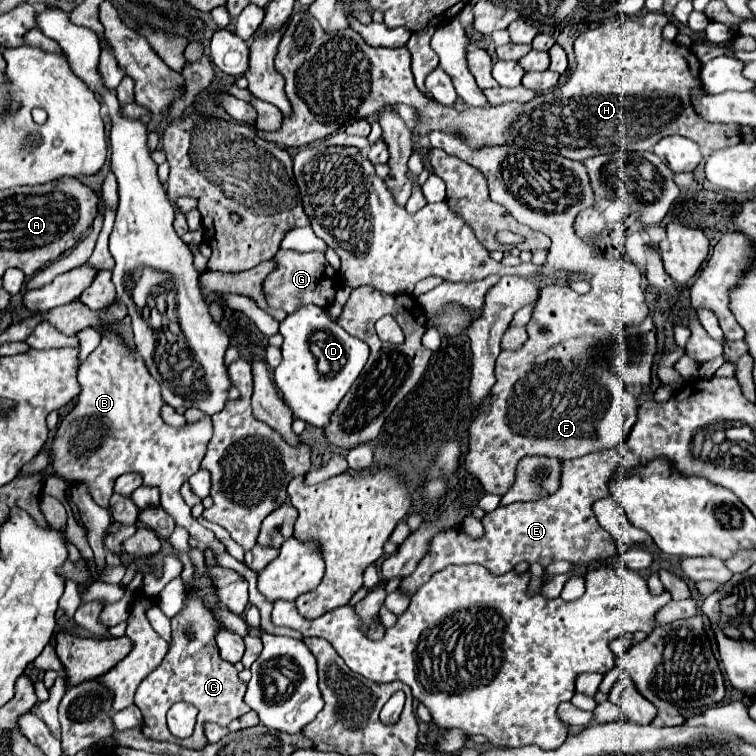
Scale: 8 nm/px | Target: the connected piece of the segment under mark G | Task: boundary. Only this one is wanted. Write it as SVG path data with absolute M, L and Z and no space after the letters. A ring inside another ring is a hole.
M280 250L274 260L278 260L278 272L274 272L274 276L270 276L270 280L266 280L264 284L264 292L270 308L282 308L286 314L294 314L308 304L328 308L334 302L336 290L342 286L342 282L338 272L334 270L334 288L332 288L328 278L328 264L322 252L316 250L316 252L300 254L296 250Z

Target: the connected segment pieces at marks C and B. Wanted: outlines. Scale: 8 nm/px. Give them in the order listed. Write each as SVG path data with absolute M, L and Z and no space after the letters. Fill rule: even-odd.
M194 576L192 584L186 586L186 608L182 612L178 612L170 624L172 624L172 642L168 646L168 652L164 656L164 660L160 662L158 668L154 668L138 686L136 690L136 706L140 708L142 712L142 732L148 736L148 738L154 738L154 740L166 740L166 742L174 742L174 744L180 744L184 748L204 748L206 746L206 736L204 736L204 728L202 724L204 722L214 722L214 724L220 724L220 726L228 726L232 720L240 718L242 714L250 712L250 708L246 706L244 702L244 692L246 692L246 684L238 678L238 670L236 666L232 664L226 664L220 654L218 654L218 646L216 646L216 634L220 628L224 628L222 620L216 618L214 610L208 608L208 600L214 598L218 602L218 596L216 596L216 588L214 584L210 582L208 576ZM176 702L190 702L194 706L198 706L200 714L198 714L198 722L196 722L196 728L194 728L194 734L190 738L174 738L168 730L168 726L164 724L164 718L166 718L166 712L172 704Z
M102 328L102 342L100 346L80 364L78 370L78 382L80 382L80 396L78 396L78 404L76 408L60 422L58 432L54 436L54 444L52 444L52 460L54 460L54 470L60 478L64 478L68 484L72 482L84 482L88 484L88 490L92 494L92 498L96 500L96 504L108 508L108 500L114 493L112 490L114 482L118 476L126 474L126 472L138 472L144 478L146 486L158 486L160 488L160 500L162 500L162 508L168 510L168 514L176 520L178 526L186 528L190 532L192 538L198 538L202 546L212 546L218 550L220 556L220 566L224 568L232 568L240 574L246 576L248 584L250 584L250 602L258 608L261 616L261 627L270 634L288 636L302 640L303 636L295 630L281 627L276 628L271 622L271 612L273 605L266 599L256 588L256 572L252 572L250 568L246 568L244 564L240 564L236 558L232 558L230 554L226 554L224 546L216 540L214 532L204 528L200 522L196 522L190 514L190 506L182 500L180 496L180 486L200 468L200 462L206 454L206 446L210 442L212 436L212 422L206 416L206 420L198 420L196 424L186 424L182 428L174 428L168 426L162 418L160 418L160 408L164 406L162 398L160 398L160 384L150 376L144 360L134 354L130 350L130 346L124 342L124 338L120 336L118 330L112 328Z

